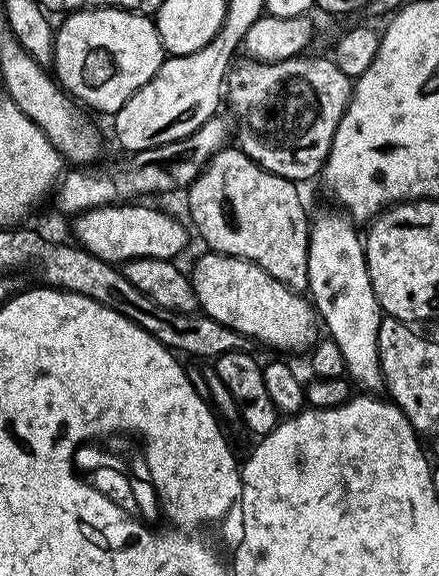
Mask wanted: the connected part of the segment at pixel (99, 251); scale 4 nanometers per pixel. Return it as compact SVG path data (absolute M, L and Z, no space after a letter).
M122 203L104 205L78 213L72 218L76 244L91 255L104 261L124 263L131 259L167 259L180 258L185 244L189 241L190 230L184 220L176 221L169 213L161 209L152 209L149 203Z

